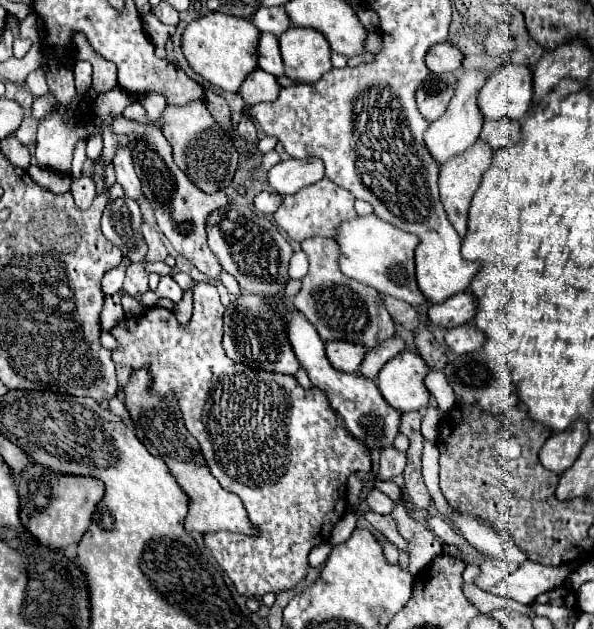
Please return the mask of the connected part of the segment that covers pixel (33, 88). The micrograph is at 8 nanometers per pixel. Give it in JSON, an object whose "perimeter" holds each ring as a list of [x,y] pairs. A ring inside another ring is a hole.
{"perimeter":[[[37,69],[29,74],[25,86],[34,98],[38,98],[49,92],[45,74],[41,69]]]}

